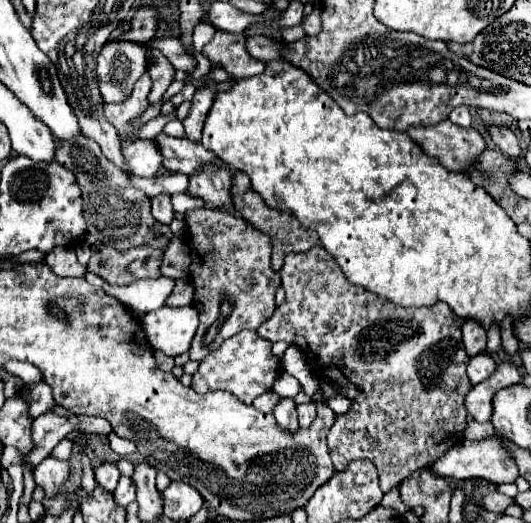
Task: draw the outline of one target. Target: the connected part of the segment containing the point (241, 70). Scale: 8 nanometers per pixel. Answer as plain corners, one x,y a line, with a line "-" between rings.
216,31
214,39
204,45
202,55
212,63
212,67
222,67
236,79
258,75
266,67
262,61
248,55
244,33

